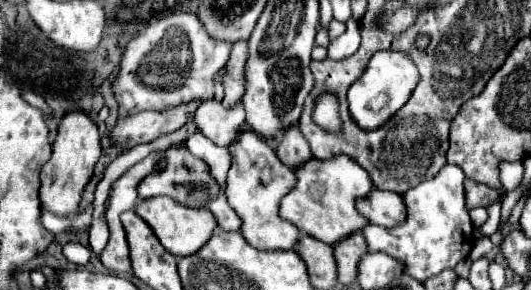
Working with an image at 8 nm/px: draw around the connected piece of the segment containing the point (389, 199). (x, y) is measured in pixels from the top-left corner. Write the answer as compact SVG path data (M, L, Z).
M374 188L364 202L356 202L356 208L364 218L368 218L372 224L380 226L398 226L404 220L404 202L402 196L396 192L384 192Z

